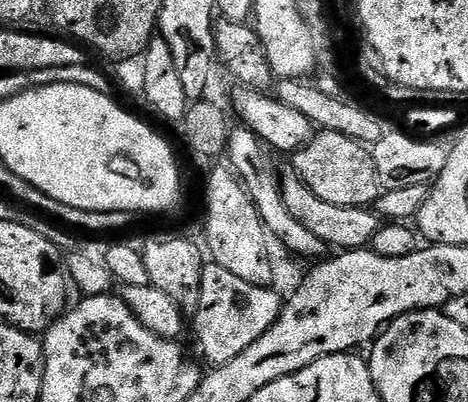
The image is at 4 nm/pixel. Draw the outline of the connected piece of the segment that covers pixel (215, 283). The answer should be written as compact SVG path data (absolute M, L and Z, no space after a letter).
M209 262L200 272L200 304L196 307L196 316L191 316L190 331L196 334L196 343L200 351L209 359L209 364L229 363L238 353L242 353L266 329L274 325L280 315L282 295L272 291L271 286L259 287L250 285L250 281L242 281L242 277L234 277L230 269L222 269L222 265Z

